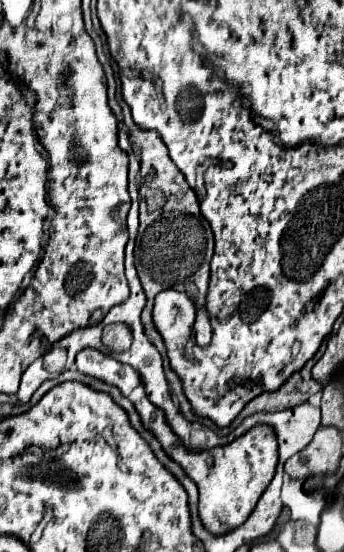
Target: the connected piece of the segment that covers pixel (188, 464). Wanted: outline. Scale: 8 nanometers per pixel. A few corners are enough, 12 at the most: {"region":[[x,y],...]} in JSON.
{"region":[[148,399],[142,425],[196,483],[204,529],[224,535],[254,511],[276,471],[258,425],[228,445],[186,451]]}

